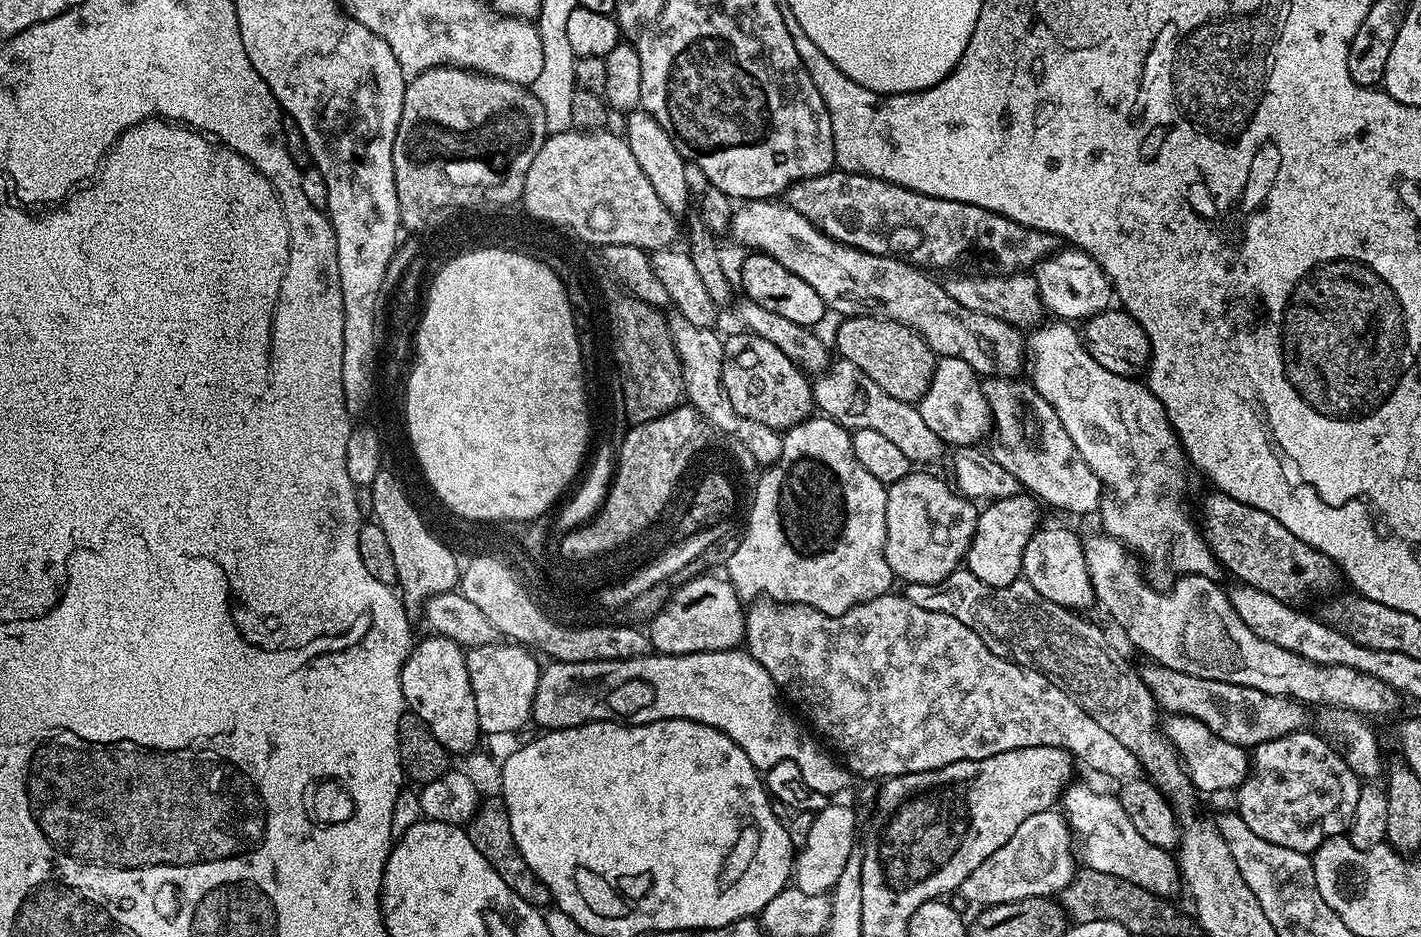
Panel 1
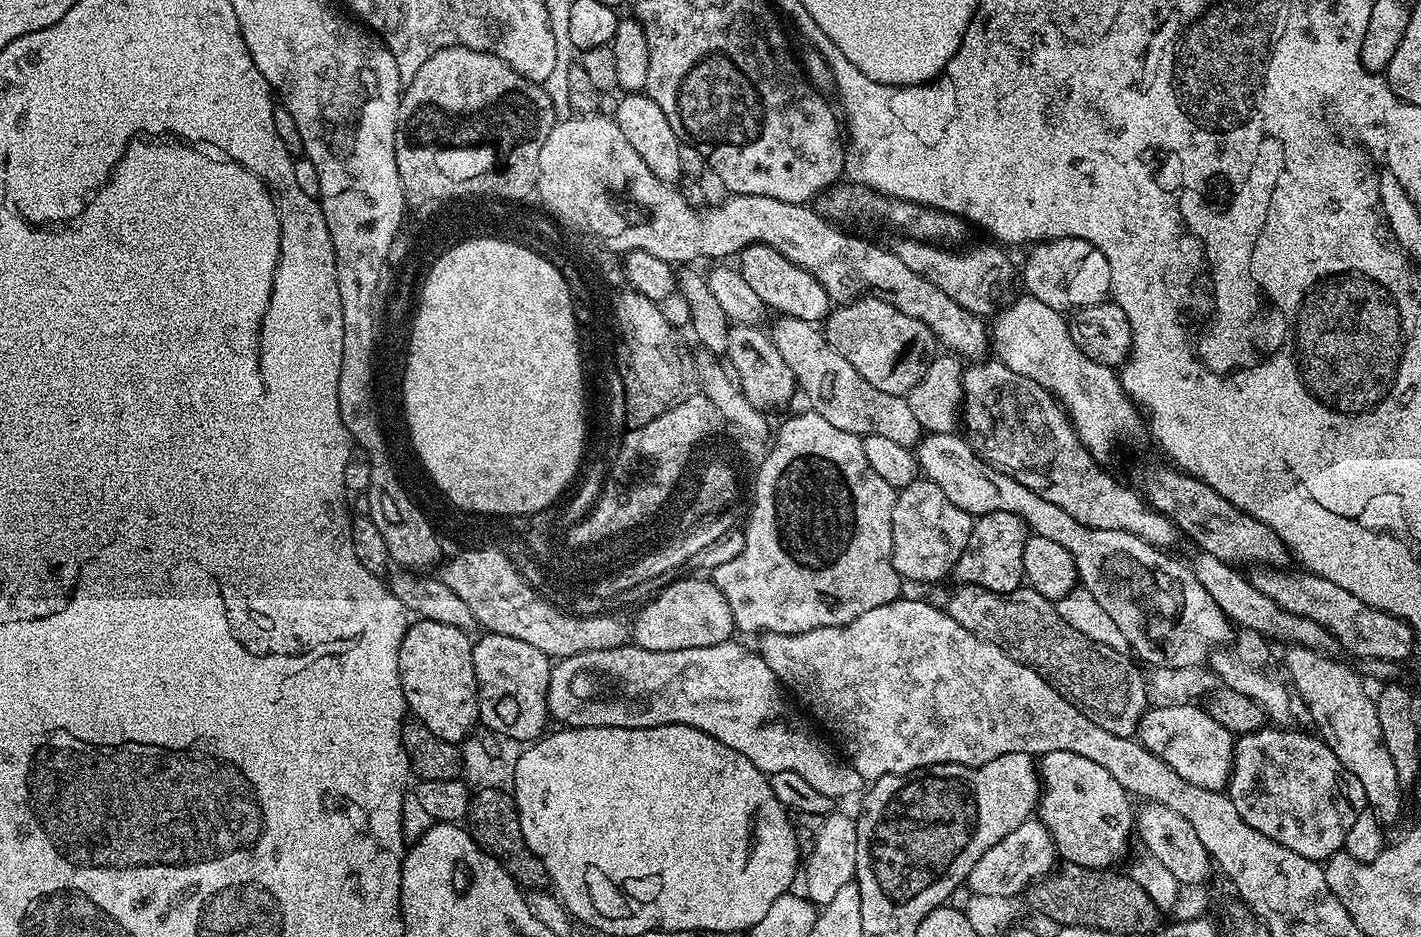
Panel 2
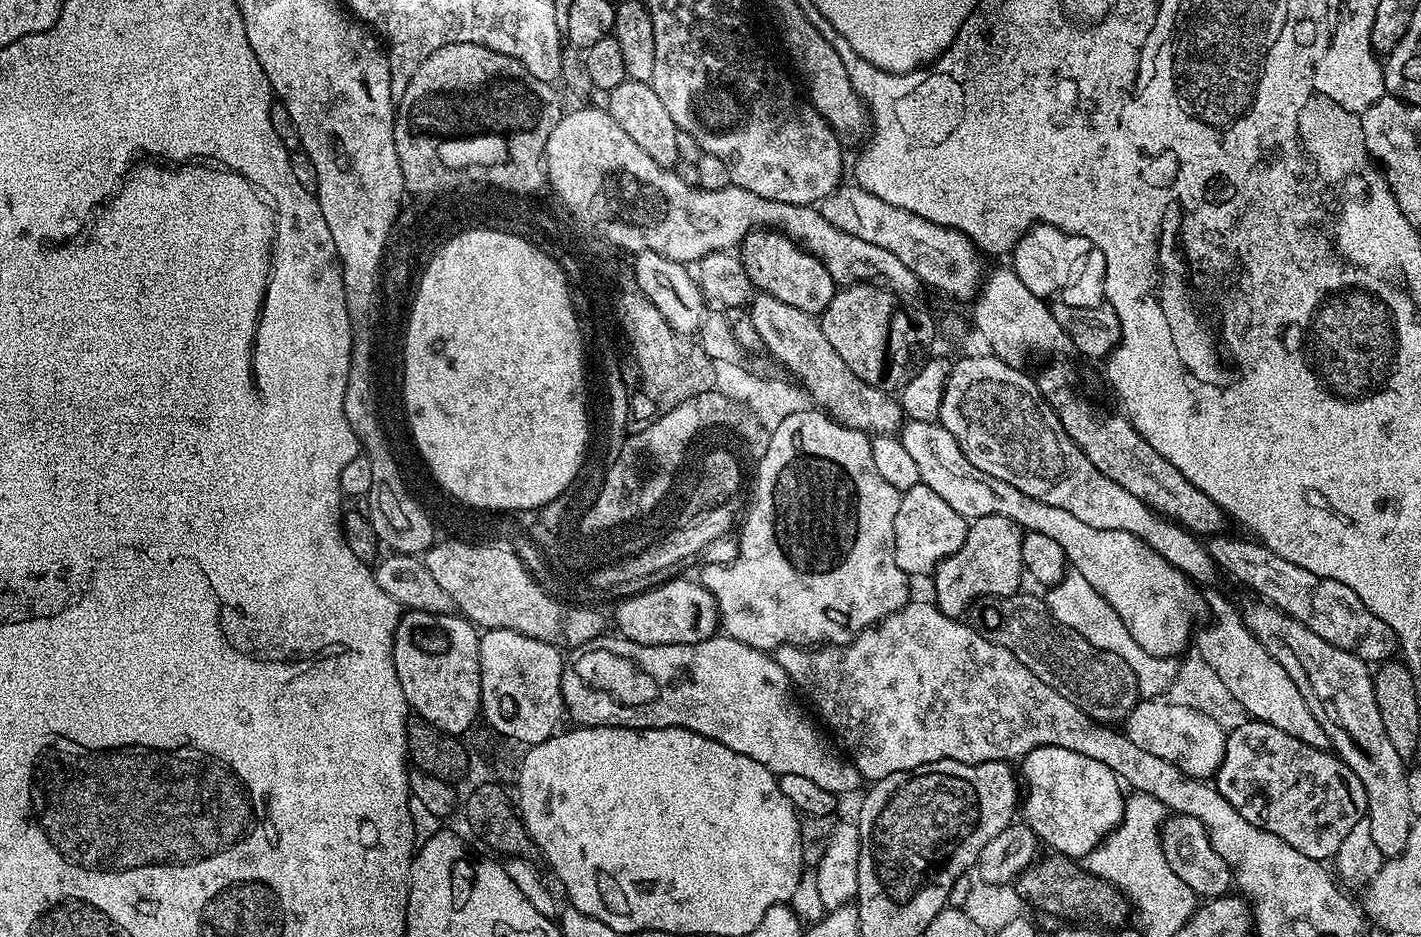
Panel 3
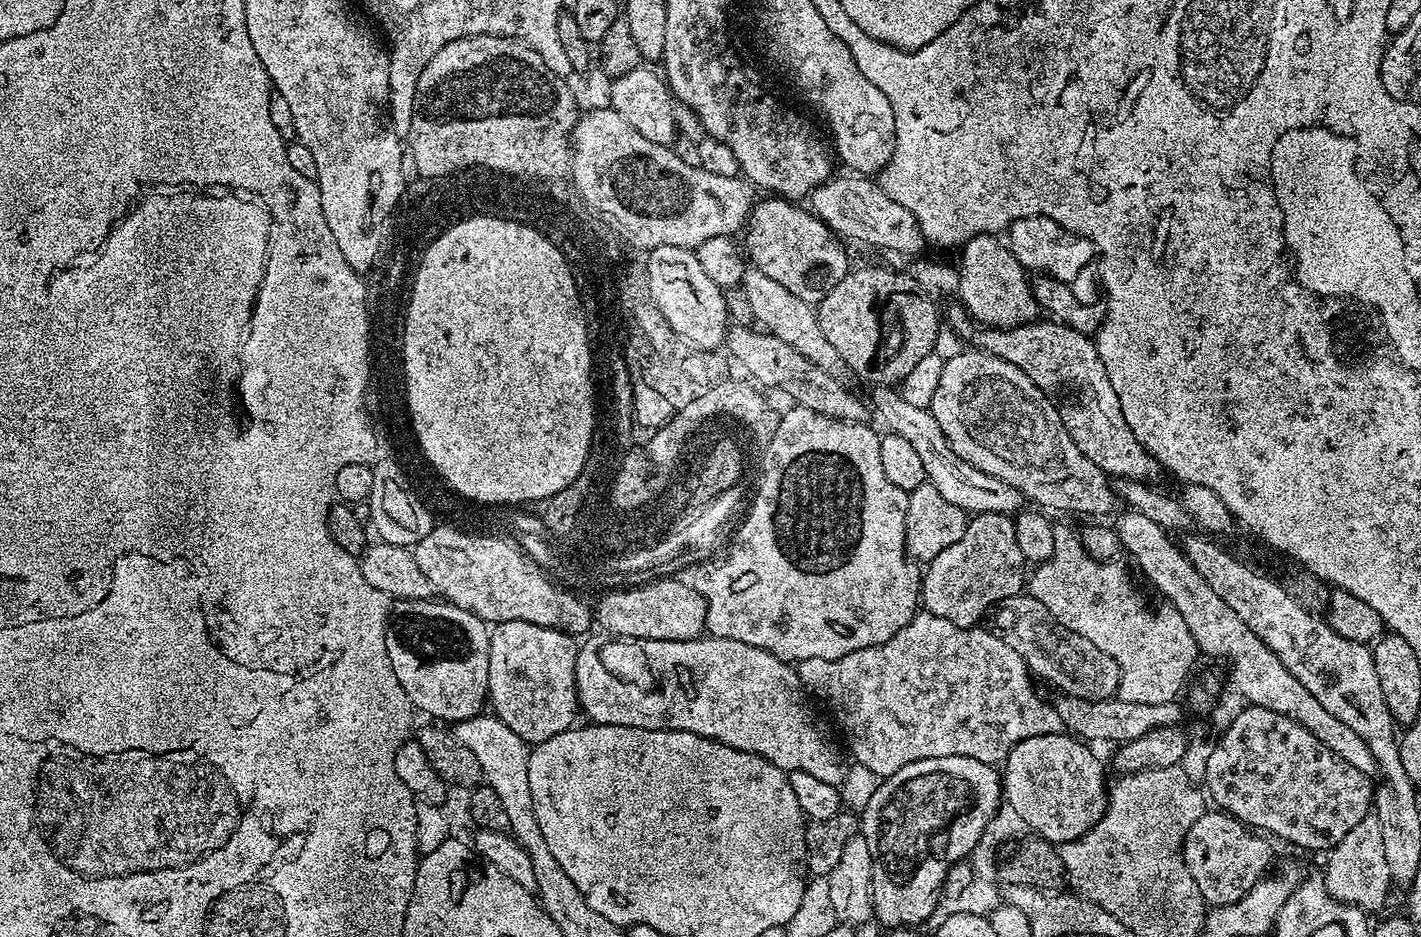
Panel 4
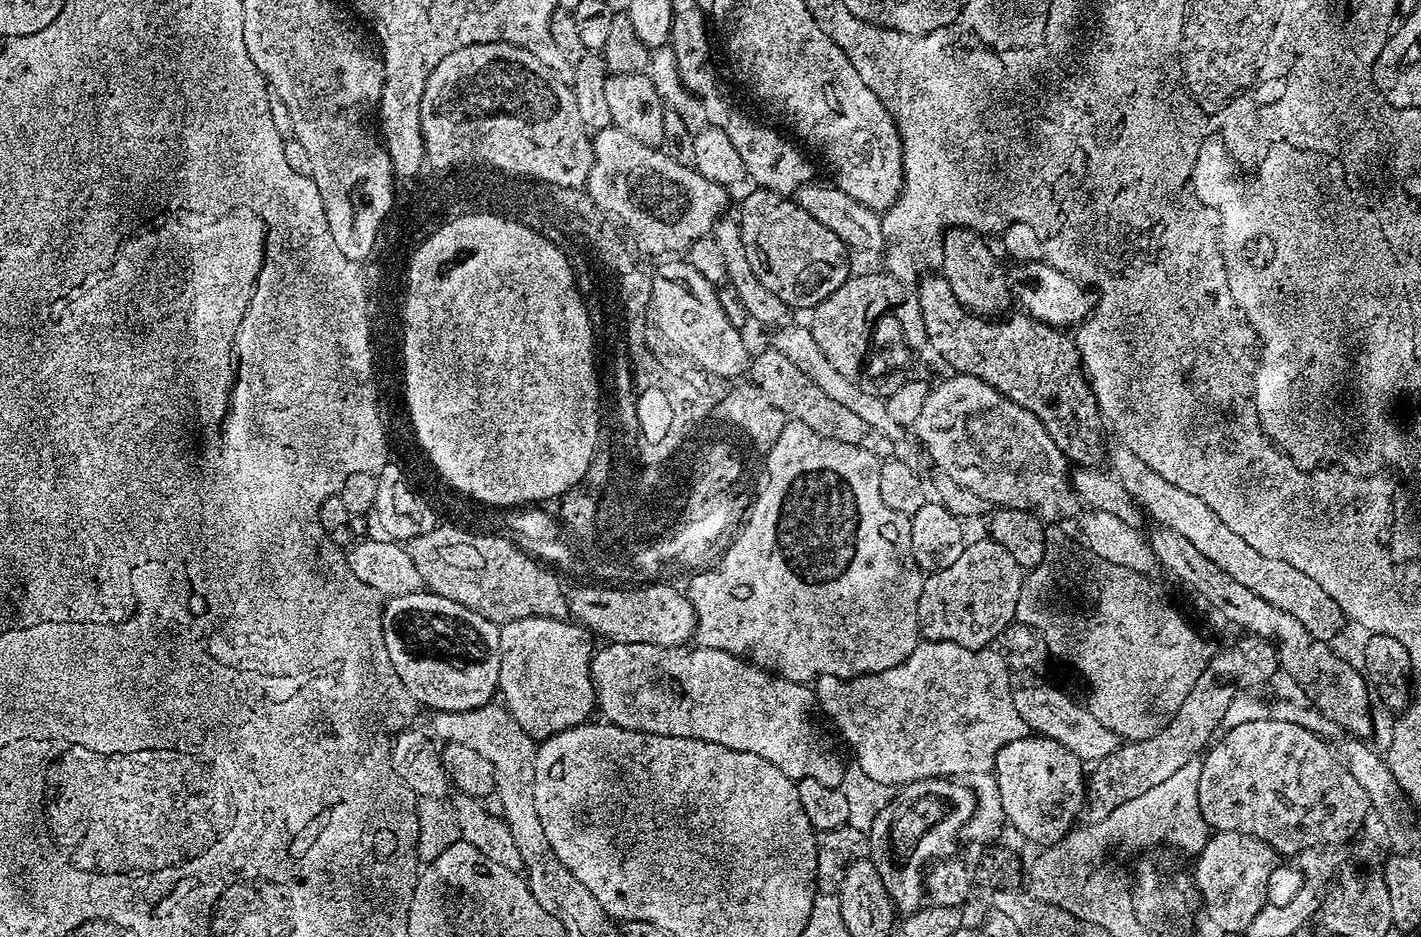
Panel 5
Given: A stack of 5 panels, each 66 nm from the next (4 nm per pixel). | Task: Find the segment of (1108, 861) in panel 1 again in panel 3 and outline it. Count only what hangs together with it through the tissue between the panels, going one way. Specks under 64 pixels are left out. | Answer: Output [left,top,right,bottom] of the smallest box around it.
[1018,746,1126,858]

